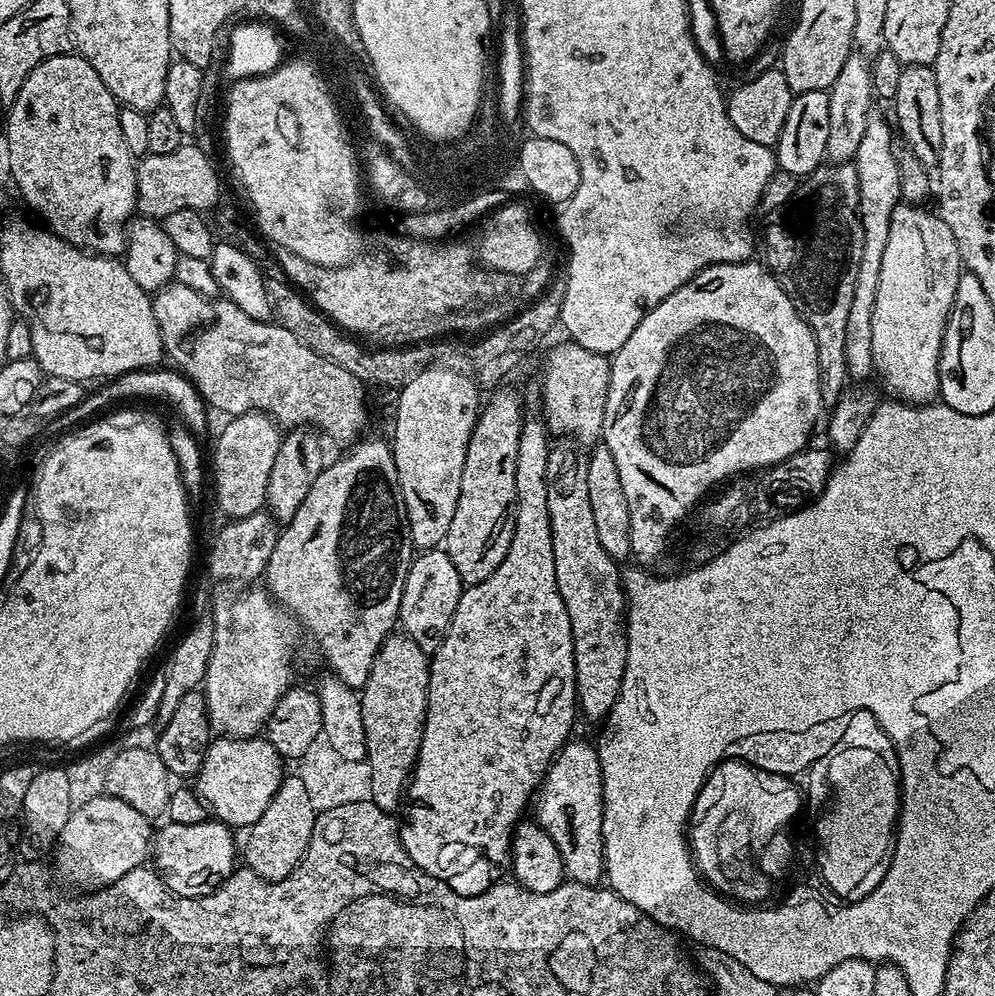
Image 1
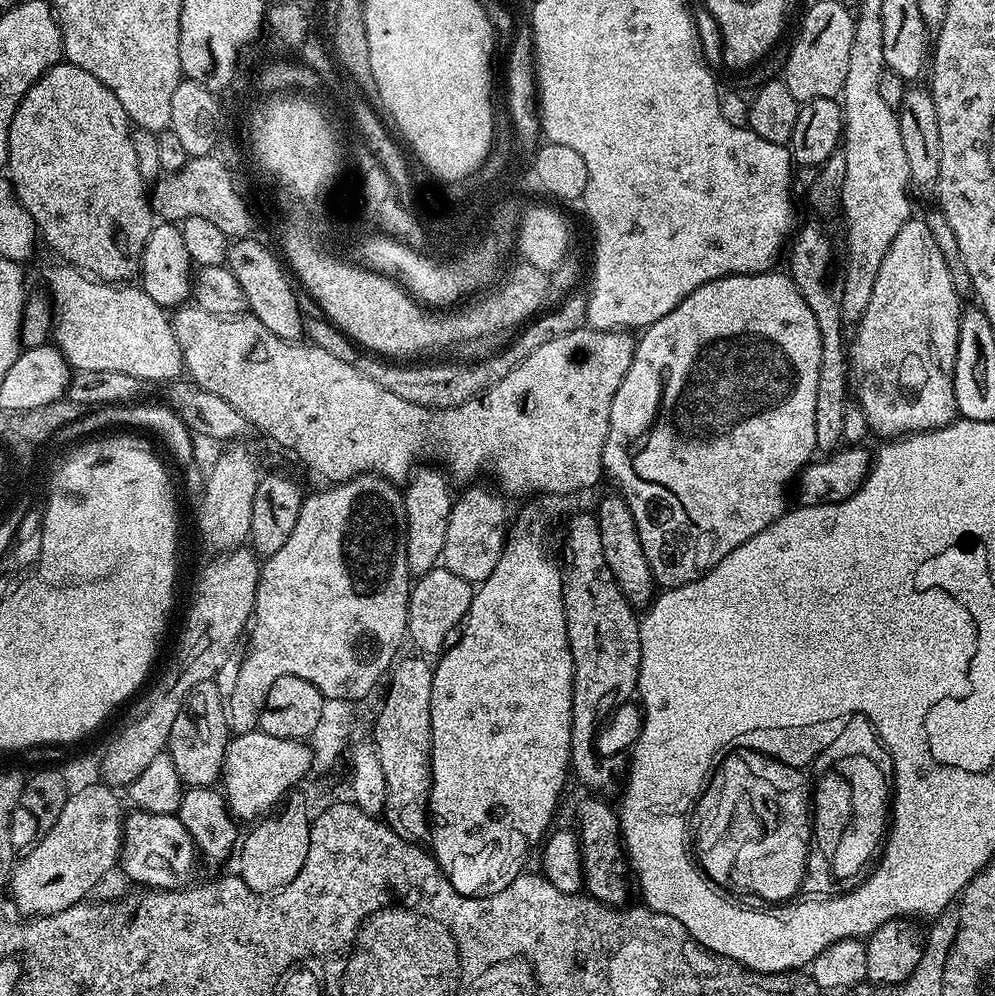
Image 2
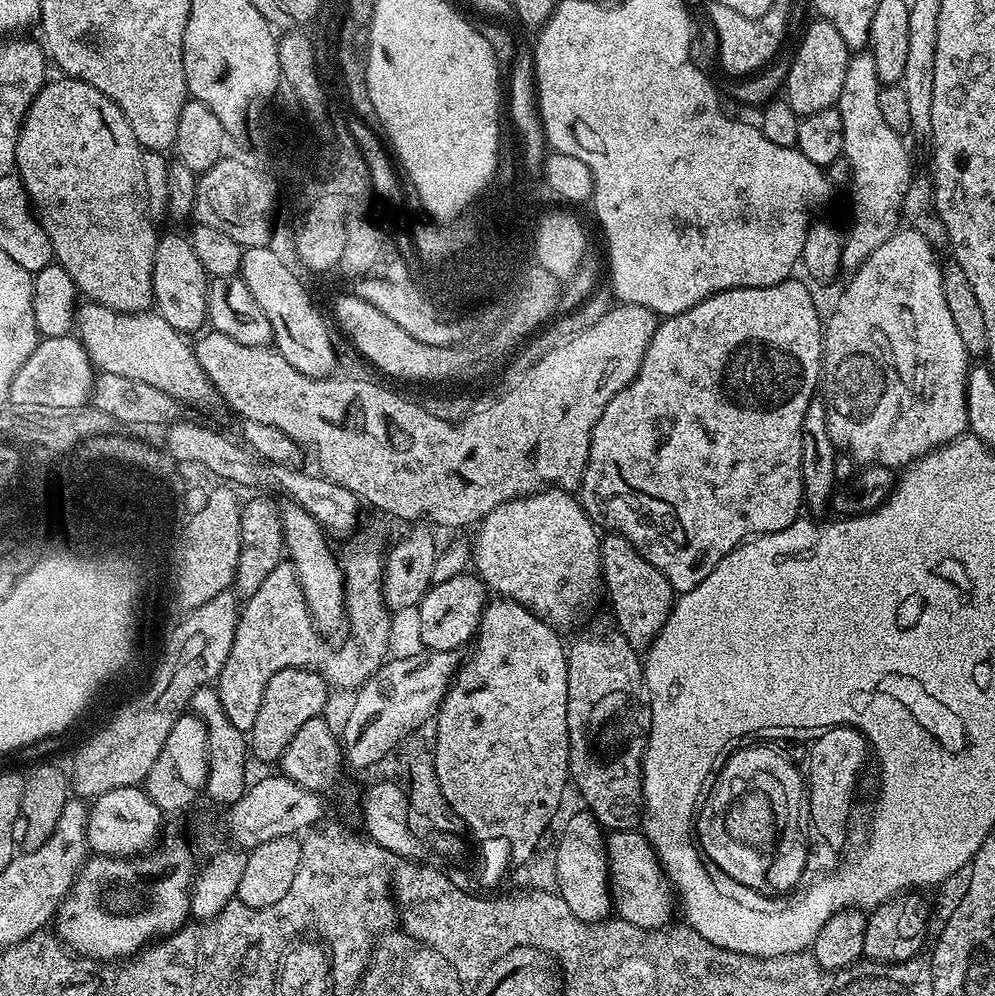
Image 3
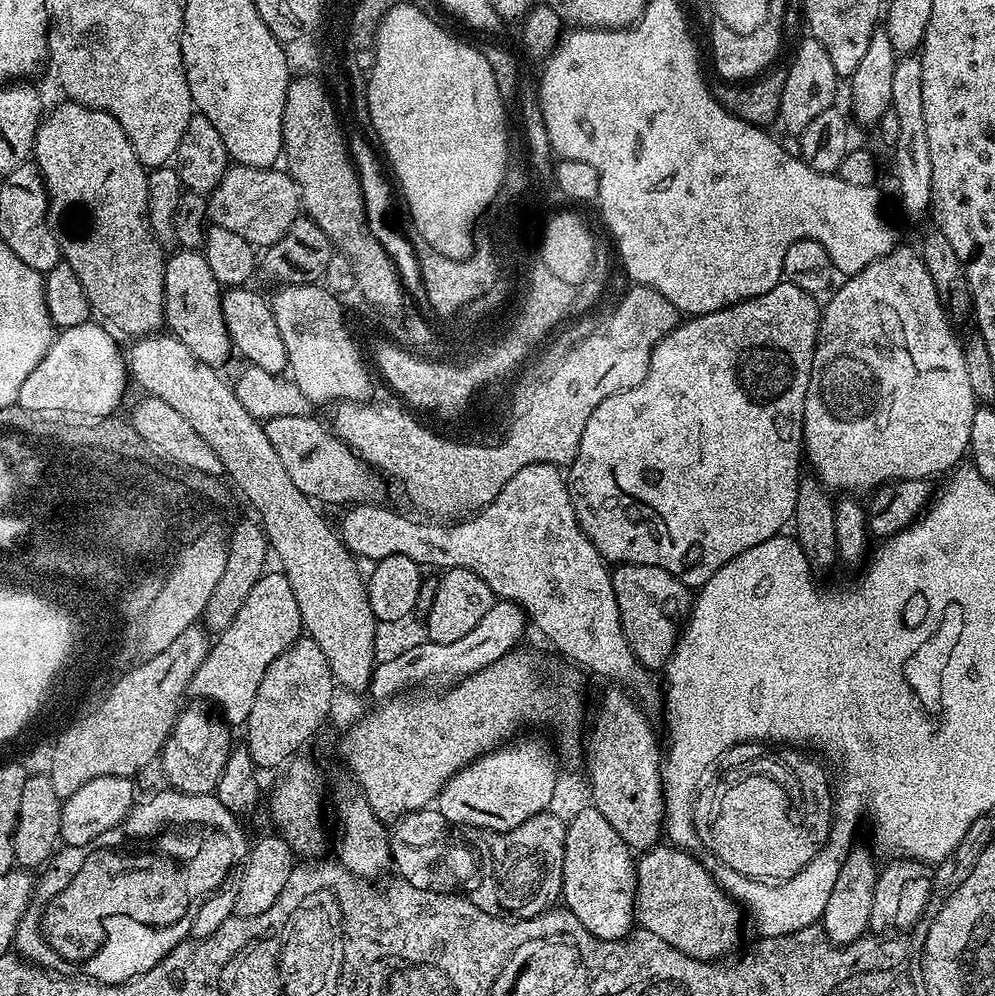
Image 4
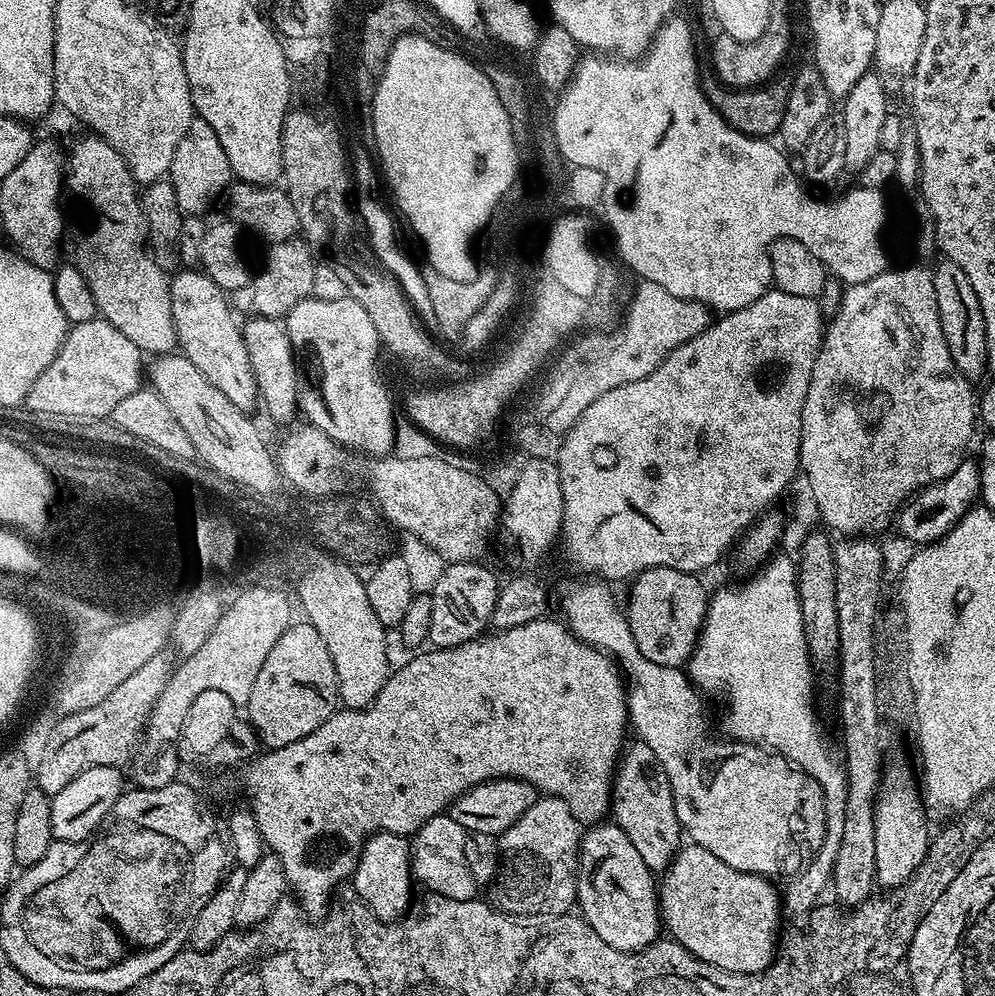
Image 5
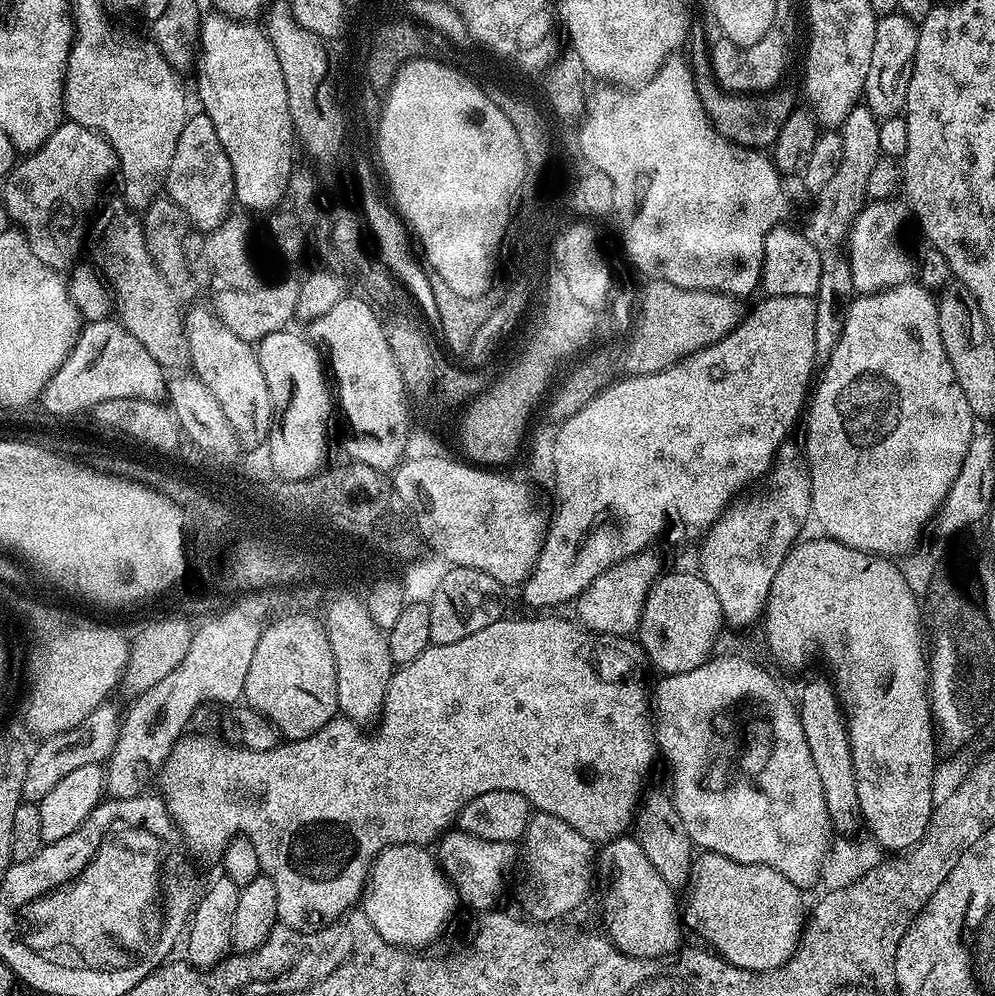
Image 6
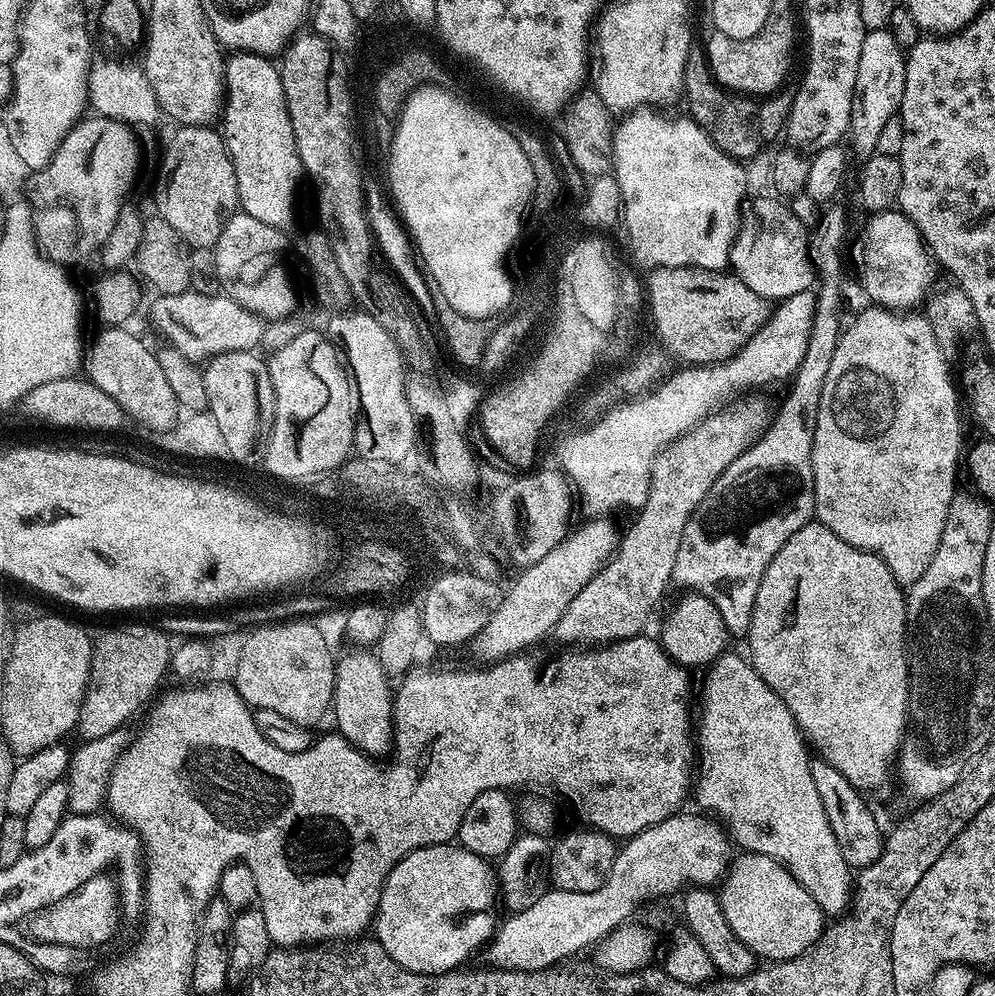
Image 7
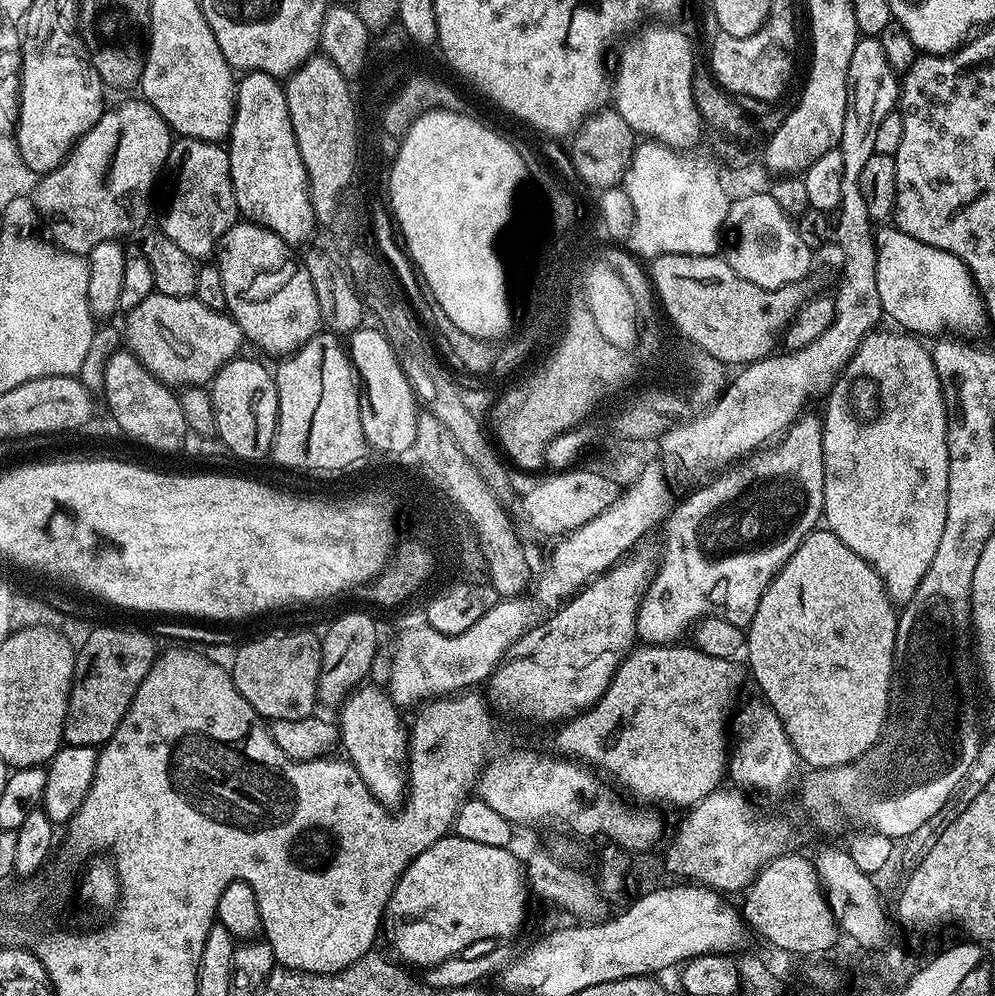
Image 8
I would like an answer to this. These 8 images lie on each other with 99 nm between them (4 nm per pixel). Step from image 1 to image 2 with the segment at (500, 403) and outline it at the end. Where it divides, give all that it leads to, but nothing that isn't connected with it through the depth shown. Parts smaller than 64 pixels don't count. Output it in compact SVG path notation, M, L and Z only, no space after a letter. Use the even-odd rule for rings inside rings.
M476 486L465 487L468 489L455 497L452 511L448 514L442 567L450 570L450 574L458 574L458 578L468 584L479 586L486 578L490 578L498 566L500 555L504 553L504 527L507 524L509 527L510 516L508 520L508 512L504 509L505 497L499 491L472 487Z

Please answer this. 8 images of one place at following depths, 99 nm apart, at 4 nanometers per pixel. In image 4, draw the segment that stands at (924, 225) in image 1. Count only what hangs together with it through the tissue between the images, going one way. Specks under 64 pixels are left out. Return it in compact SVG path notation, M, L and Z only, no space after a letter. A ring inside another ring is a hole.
M903 246L897 247L890 254L878 258L866 270L855 272L843 281L840 289L827 297L828 305L823 305L820 318L820 336L816 339L816 353L812 359L810 386L806 390L806 406L804 407L804 452L806 460L812 463L811 471L817 480L829 490L840 494L871 493L882 484L894 480L923 480L933 478L939 472L947 473L955 469L965 459L969 451L970 425L974 422L974 414L978 401L970 386L970 377L964 361L964 345L952 333L948 325L949 313L944 303L938 298L938 290L934 290L934 278L930 270L926 270L924 260L915 251L907 252Z

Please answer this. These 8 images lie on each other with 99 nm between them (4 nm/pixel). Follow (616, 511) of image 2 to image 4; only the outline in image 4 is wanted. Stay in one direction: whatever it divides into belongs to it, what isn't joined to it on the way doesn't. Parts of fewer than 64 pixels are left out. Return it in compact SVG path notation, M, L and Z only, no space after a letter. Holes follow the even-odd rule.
M616 564L612 572L612 585L624 637L628 639L637 662L649 670L663 669L676 649L682 625L692 611L693 593L674 574L649 564Z

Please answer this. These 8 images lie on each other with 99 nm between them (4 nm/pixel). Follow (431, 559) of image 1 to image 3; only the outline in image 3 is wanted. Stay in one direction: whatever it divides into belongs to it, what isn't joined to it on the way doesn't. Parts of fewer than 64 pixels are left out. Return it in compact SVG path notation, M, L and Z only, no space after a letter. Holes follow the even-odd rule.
M471 571L433 584L418 605L420 640L425 644L423 647L430 652L456 652L464 643L467 645L480 630L480 619L486 603L484 592L484 581Z

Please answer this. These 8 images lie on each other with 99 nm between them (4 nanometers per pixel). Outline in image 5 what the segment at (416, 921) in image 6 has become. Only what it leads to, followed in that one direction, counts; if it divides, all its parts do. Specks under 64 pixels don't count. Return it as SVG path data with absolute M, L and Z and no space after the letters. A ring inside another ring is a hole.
M374 832L364 842L356 871L350 877L350 884L356 887L355 895L368 905L379 920L395 922L409 911L408 899L414 889L412 875L412 849L409 841L398 834Z

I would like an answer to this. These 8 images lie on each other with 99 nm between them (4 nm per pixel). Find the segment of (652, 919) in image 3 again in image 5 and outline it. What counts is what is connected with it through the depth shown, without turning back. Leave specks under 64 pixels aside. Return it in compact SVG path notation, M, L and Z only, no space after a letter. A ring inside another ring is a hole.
M687 843L677 852L667 871L661 875L657 887L663 927L671 939L710 965L730 973L764 972L776 958L778 933L781 931L782 896L772 884L775 883L771 879L758 876L754 872L735 871L705 847Z

